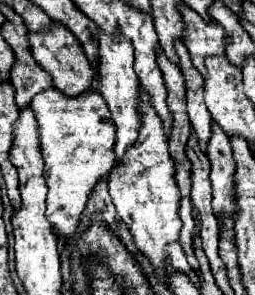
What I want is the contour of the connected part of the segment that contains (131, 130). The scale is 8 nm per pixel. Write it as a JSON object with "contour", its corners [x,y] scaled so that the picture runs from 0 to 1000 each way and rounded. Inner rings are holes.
{"contour":[[[392,105],[392,227],[384,227],[384,302],[400,329],[424,349],[424,369],[439,383],[439,403],[455,417],[455,485],[447,485],[447,525],[455,553],[478,546],[494,505],[541,471],[549,431],[557,431],[557,383],[549,383],[549,275],[525,247],[525,166],[502,132],[471,119],[471,132],[447,132]]]}

